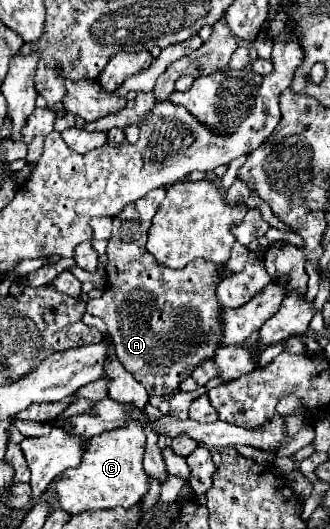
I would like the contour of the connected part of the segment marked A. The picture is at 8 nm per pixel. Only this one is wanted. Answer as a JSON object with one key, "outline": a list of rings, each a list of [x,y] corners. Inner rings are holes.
{"outline":[[[156,189],[148,193],[148,197],[142,197],[140,201],[134,201],[132,205],[124,207],[120,215],[114,217],[114,227],[112,227],[112,237],[108,241],[108,265],[106,265],[106,277],[108,283],[104,287],[104,295],[100,299],[90,299],[86,303],[86,311],[90,315],[100,317],[108,325],[108,333],[112,337],[116,357],[144,385],[148,395],[160,395],[170,399],[172,393],[178,389],[178,385],[190,377],[194,367],[210,359],[212,353],[220,347],[216,345],[216,309],[220,309],[216,301],[216,275],[222,271],[222,265],[212,265],[208,261],[192,261],[192,265],[174,271],[174,269],[164,269],[152,261],[152,255],[144,249],[146,233],[152,225],[152,217],[164,199],[166,189]]]}

